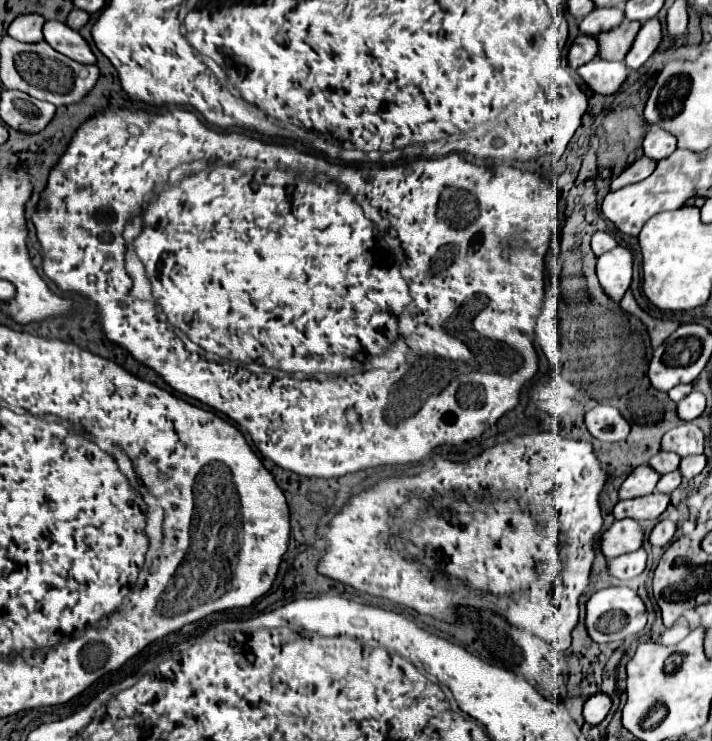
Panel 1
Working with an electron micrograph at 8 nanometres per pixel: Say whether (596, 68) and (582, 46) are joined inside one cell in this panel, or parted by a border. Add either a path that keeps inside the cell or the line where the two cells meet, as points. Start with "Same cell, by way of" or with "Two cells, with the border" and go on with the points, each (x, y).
Two cells, with the border (575, 73), (577, 69), (580, 68), (580, 66), (587, 64), (588, 62), (590, 62), (590, 60), (592, 60), (592, 58), (595, 58), (598, 55)

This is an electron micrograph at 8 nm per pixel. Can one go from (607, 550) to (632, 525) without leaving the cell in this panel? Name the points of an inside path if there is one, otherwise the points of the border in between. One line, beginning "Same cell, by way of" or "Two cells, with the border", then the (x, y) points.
Same cell, by way of (630, 530)

